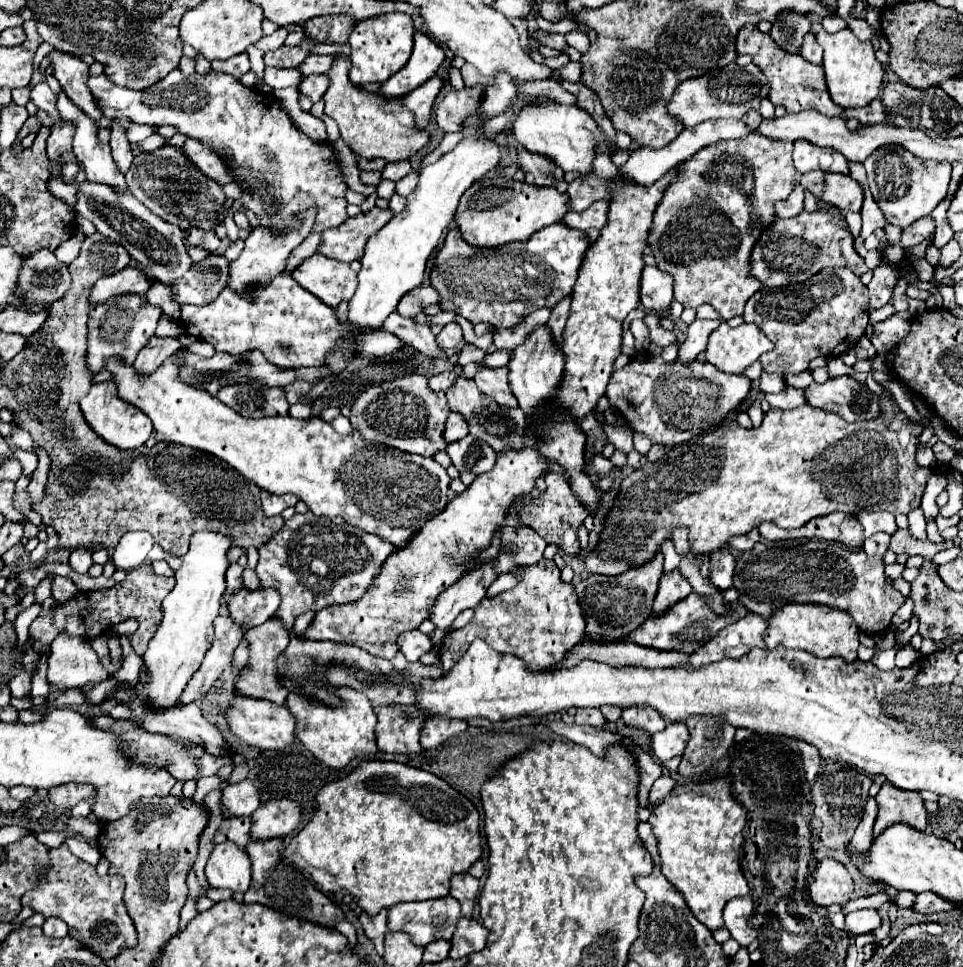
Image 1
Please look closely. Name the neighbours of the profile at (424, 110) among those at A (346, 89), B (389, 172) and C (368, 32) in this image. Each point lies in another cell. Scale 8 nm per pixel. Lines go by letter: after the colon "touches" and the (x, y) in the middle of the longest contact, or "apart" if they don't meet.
A: touches (413, 114)
B: apart
C: apart

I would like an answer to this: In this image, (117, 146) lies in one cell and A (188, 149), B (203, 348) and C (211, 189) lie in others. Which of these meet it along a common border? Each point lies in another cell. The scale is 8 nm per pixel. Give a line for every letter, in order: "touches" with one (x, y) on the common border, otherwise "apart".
A: apart
B: apart
C: touches (131, 164)

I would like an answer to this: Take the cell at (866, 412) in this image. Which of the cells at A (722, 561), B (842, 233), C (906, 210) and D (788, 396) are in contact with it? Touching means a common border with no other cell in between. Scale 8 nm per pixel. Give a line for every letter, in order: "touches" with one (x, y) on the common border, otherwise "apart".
A: apart
B: apart
C: apart
D: touches (804, 396)

